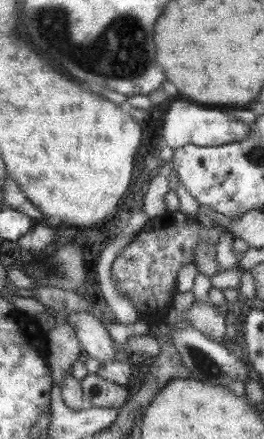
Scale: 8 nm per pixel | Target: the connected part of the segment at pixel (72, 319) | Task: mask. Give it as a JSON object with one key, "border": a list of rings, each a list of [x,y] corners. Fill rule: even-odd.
{"border":[[[89,311],[72,312],[64,322],[73,328],[84,355],[96,359],[99,364],[113,359],[119,348],[112,346],[112,339],[106,329]]]}

